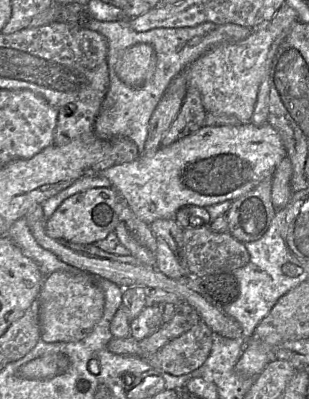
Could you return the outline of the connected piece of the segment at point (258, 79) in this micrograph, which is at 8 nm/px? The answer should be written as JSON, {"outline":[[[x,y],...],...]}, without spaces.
{"outline":[[[253,29],[246,39],[214,47],[189,64],[184,69],[187,89],[195,88],[200,92],[206,112],[234,115],[243,123],[250,122],[259,87],[268,75],[275,53],[276,43],[268,29]]]}

